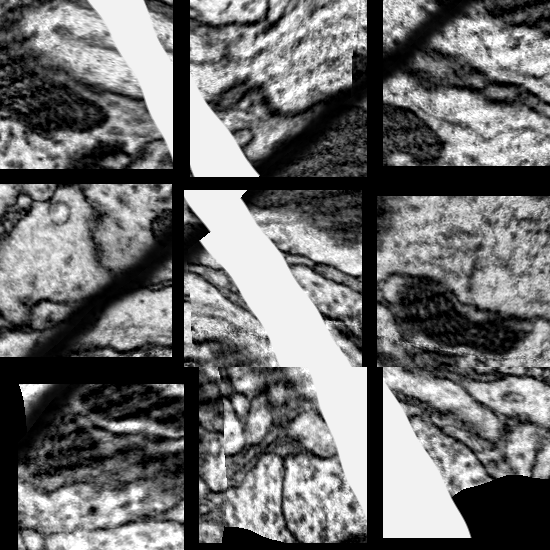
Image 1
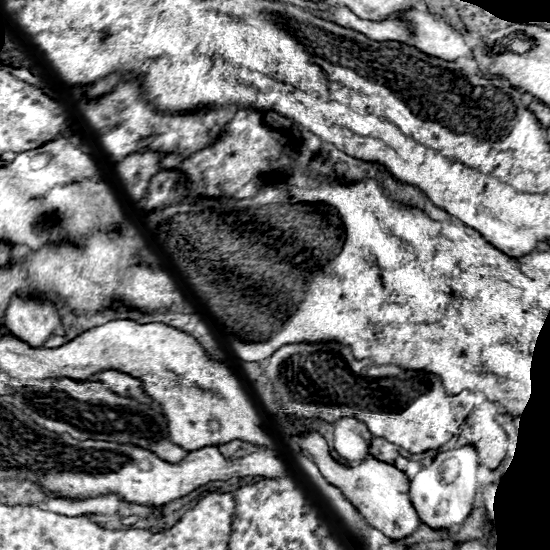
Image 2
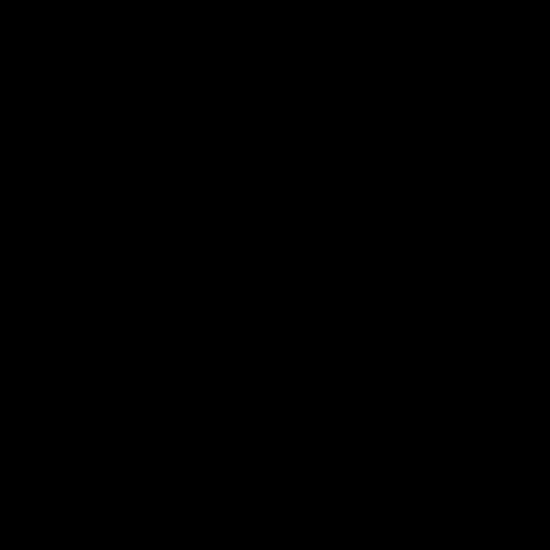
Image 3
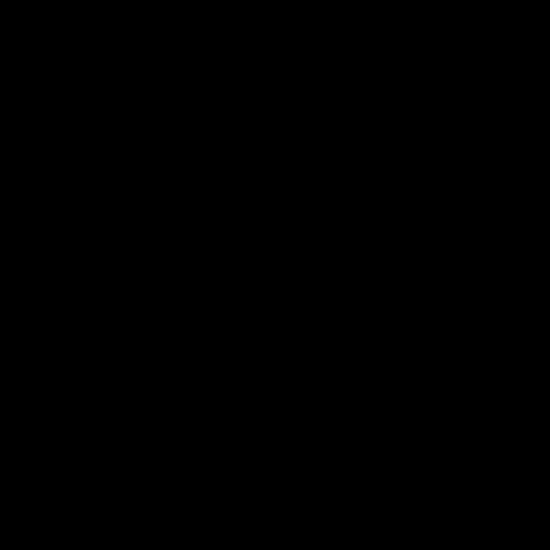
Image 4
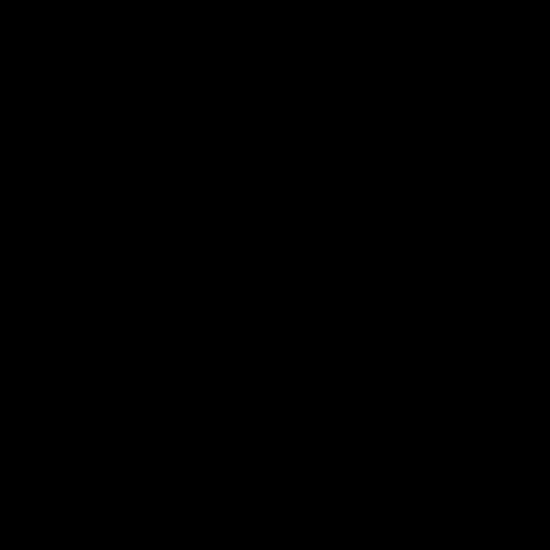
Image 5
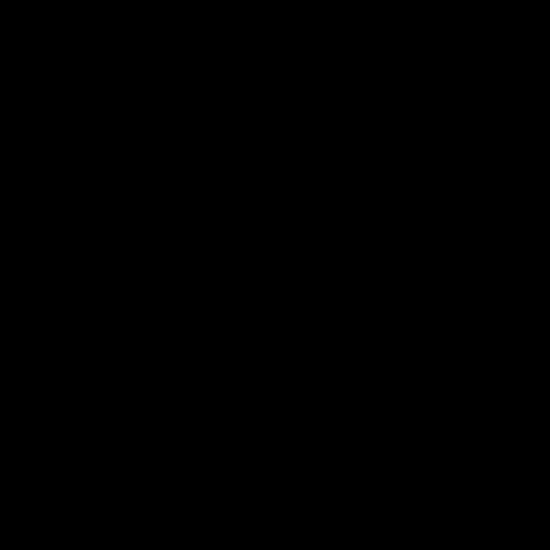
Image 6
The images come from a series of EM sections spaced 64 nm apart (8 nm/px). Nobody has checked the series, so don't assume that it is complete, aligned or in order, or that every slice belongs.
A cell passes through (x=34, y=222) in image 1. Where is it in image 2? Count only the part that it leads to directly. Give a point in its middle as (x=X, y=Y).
(x=47, y=190)

